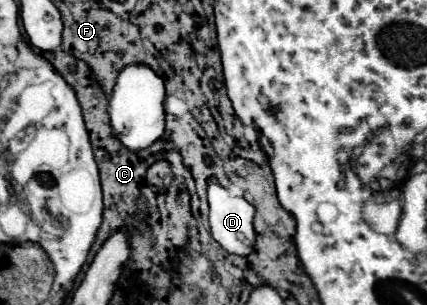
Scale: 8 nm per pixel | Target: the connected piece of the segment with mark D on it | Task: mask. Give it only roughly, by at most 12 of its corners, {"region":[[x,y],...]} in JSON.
{"region":[[209,185],[213,239],[247,257],[255,245],[253,205]]}

